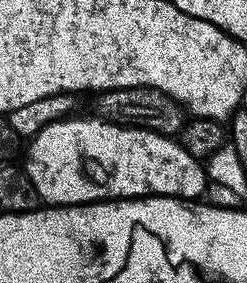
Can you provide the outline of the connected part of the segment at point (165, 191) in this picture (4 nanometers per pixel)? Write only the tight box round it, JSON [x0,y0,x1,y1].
[24,114,208,206]

